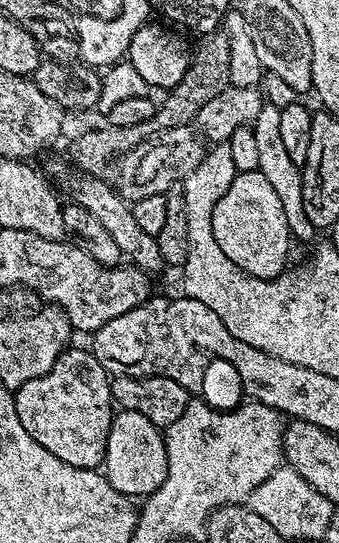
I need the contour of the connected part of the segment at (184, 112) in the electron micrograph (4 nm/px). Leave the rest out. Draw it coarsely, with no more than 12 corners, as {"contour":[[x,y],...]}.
{"contour":[[224,33],[202,41],[149,122],[77,137],[68,157],[105,168],[143,140],[189,126],[231,85]]}

